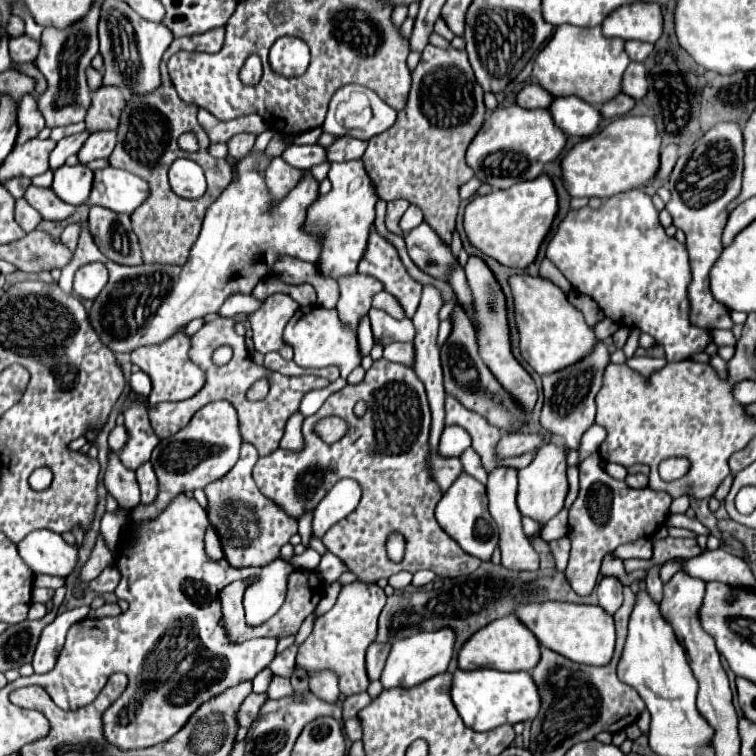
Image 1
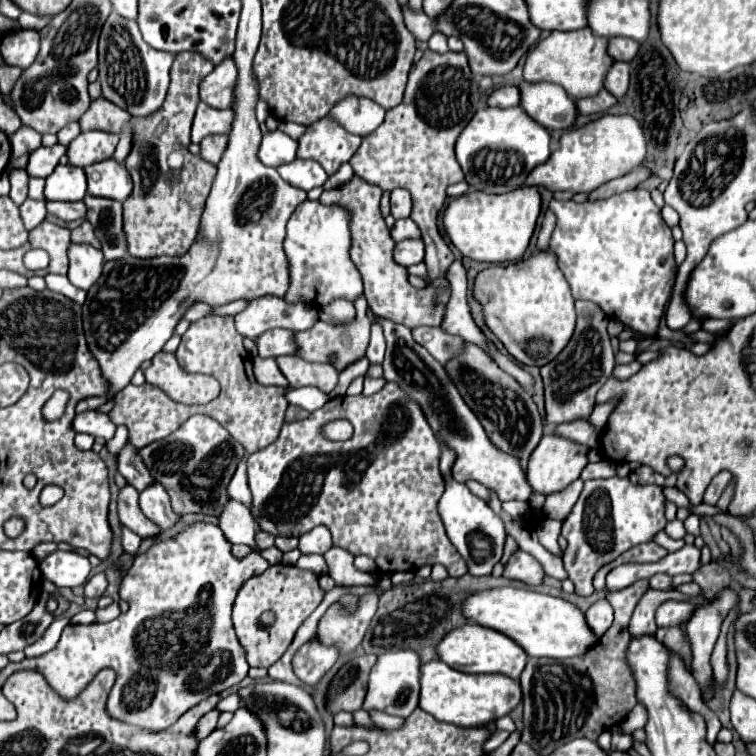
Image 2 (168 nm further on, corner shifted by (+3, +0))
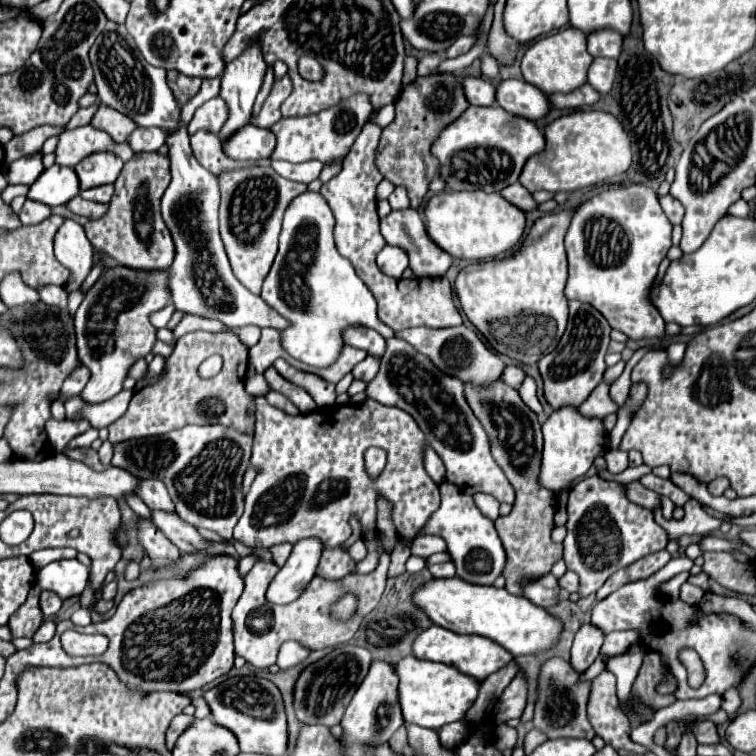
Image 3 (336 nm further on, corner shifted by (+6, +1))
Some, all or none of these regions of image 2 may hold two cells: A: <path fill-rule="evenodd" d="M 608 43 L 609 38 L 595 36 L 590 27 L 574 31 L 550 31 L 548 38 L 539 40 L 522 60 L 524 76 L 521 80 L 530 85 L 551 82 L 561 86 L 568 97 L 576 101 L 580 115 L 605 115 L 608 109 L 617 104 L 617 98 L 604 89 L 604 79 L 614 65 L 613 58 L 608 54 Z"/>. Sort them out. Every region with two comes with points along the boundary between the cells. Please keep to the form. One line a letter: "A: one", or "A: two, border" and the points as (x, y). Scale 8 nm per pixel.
A: two, border (603, 89), (592, 96), (583, 97), (576, 101)

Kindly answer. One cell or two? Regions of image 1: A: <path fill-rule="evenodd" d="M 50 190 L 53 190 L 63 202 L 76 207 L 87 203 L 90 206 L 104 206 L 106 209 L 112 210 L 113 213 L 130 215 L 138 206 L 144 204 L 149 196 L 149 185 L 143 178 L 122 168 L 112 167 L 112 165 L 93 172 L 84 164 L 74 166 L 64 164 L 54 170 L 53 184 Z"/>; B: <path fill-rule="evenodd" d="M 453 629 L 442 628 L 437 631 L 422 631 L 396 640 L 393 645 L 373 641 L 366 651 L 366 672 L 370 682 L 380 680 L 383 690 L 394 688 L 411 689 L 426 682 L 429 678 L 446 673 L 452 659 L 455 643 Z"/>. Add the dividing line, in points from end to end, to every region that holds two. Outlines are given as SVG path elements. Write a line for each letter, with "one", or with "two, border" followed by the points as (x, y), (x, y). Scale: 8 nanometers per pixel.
A: two, border (94, 172), (91, 188), (87, 203)
B: two, border (391, 645), (379, 676), (380, 679)

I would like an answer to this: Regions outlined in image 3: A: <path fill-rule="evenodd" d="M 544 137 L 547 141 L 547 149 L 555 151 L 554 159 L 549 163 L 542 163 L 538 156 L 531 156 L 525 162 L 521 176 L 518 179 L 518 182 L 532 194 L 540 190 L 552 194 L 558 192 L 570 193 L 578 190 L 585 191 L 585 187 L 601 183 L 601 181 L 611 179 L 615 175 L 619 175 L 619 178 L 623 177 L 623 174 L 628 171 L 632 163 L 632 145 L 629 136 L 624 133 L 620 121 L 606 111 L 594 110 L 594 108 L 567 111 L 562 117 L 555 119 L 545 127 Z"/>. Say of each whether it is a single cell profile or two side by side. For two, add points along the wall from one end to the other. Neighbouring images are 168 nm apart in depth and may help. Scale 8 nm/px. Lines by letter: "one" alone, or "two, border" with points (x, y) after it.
A: one

